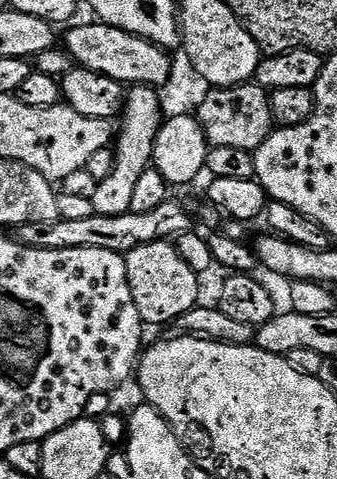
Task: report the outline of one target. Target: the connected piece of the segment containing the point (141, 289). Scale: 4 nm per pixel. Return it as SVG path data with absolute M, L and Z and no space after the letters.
M171 240L146 242L134 247L134 251L126 254L124 262L130 295L134 295L134 307L138 307L138 315L145 326L179 322L180 317L186 315L186 311L195 309L201 300L201 278L192 270L190 263L182 259Z

